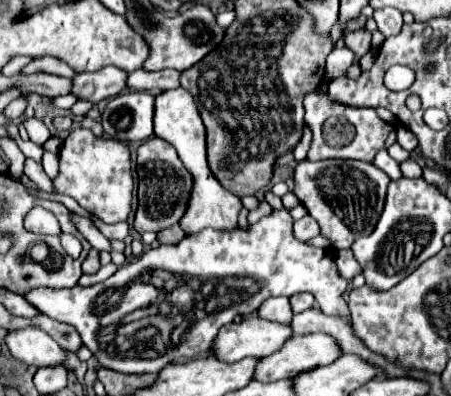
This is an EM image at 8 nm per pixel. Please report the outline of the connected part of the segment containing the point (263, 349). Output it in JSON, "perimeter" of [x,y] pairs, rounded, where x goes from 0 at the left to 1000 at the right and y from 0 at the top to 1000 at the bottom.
{"perimeter":[[[548,801],[534,816],[508,816],[503,826],[486,831],[486,846],[472,856],[477,866],[468,871],[468,896],[486,912],[499,912],[499,917],[521,917],[539,902],[579,907],[579,902],[592,902],[605,886],[614,886],[641,851],[645,851],[645,826],[641,821],[583,811],[574,801]]]}

